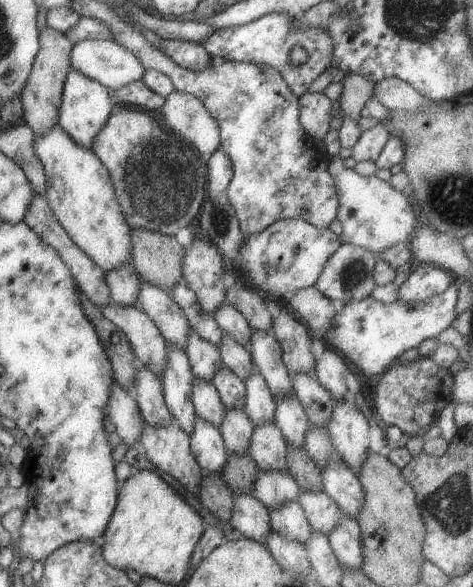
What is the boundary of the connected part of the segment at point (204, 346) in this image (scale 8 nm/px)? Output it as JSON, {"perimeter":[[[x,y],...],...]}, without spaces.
{"perimeter":[[[192,328],[186,335],[186,349],[183,352],[188,358],[194,377],[204,379],[206,383],[211,383],[216,369],[223,366],[218,348],[210,345],[208,341],[200,339]]]}

